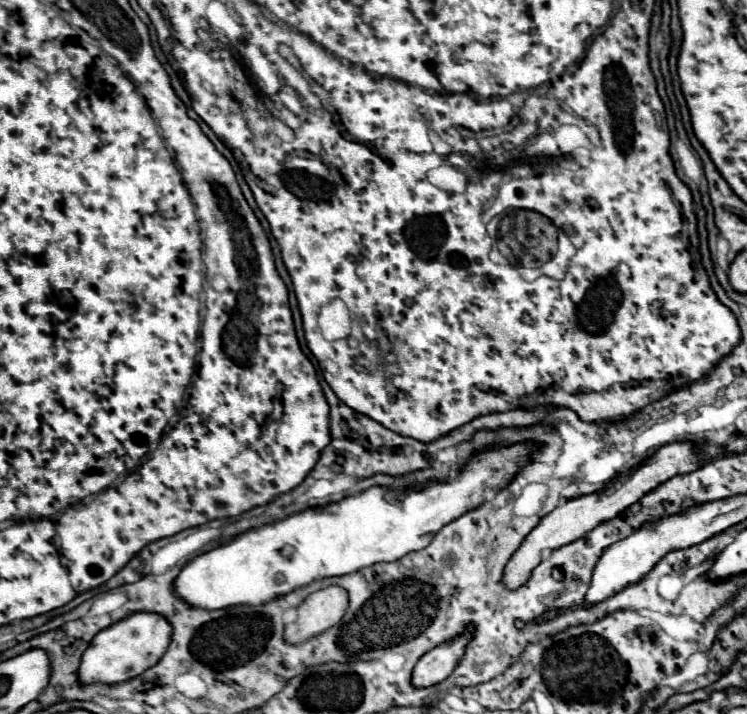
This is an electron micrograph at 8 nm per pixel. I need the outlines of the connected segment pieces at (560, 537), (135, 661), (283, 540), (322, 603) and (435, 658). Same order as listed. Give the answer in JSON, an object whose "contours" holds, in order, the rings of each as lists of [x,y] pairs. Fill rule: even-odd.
{"contours":[[[[673,442],[673,444],[661,446],[641,466],[637,466],[631,472],[621,474],[615,480],[611,480],[605,490],[601,490],[597,494],[579,496],[579,498],[561,502],[551,514],[547,514],[547,516],[541,518],[539,526],[535,526],[527,534],[527,538],[523,540],[523,544],[519,546],[519,550],[507,562],[505,570],[503,570],[501,584],[507,590],[517,590],[519,586],[523,586],[531,578],[531,572],[535,570],[535,566],[539,566],[539,562],[543,558],[543,550],[557,550],[561,546],[567,546],[567,544],[579,540],[583,534],[591,532],[601,522],[607,522],[607,520],[619,516],[627,506],[635,504],[639,498],[643,498],[643,494],[651,492],[655,486],[659,486],[667,478],[671,478],[675,474],[685,474],[685,472],[695,470],[695,466],[699,466],[701,460],[703,460],[703,454],[699,454],[699,450],[691,442]]],[[[131,614],[131,618],[123,618],[123,622],[115,622],[107,630],[101,630],[83,652],[79,666],[79,684],[121,684],[131,680],[133,676],[143,674],[151,666],[155,666],[165,654],[171,642],[171,626],[167,626],[165,618],[159,614]]],[[[515,444],[511,448],[499,448],[499,450],[485,450],[479,452],[463,472],[459,472],[449,482],[429,482],[427,488],[419,492],[401,492],[401,490],[389,490],[373,486],[361,494],[347,496],[341,502],[327,504],[323,508],[309,508],[299,514],[287,516],[285,520],[249,530],[241,536],[237,536],[233,542],[213,548],[205,554],[195,556],[173,580],[173,592],[177,598],[181,598],[191,608],[203,608],[203,610],[223,610],[227,606],[263,606],[271,600],[277,600],[281,596],[287,596],[313,580],[323,580],[329,576],[345,576],[353,574],[357,570],[369,568],[377,562],[395,562],[403,558],[409,552],[423,550],[433,536],[451,520],[459,518],[459,514],[473,510],[483,502],[483,482],[491,488],[503,488],[509,484],[509,480],[515,476],[515,472],[527,464],[529,460],[531,444]],[[291,546],[291,554],[285,556],[283,548]]],[[[329,586],[313,592],[299,608],[299,618],[285,626],[283,640],[287,644],[301,644],[317,634],[335,626],[347,610],[347,592],[337,586]]],[[[463,636],[463,638],[455,638],[447,644],[433,648],[431,652],[427,652],[415,664],[411,684],[415,688],[427,688],[427,686],[435,686],[435,684],[443,682],[453,672],[459,658],[463,656],[465,644],[467,644],[467,638]]]]}

